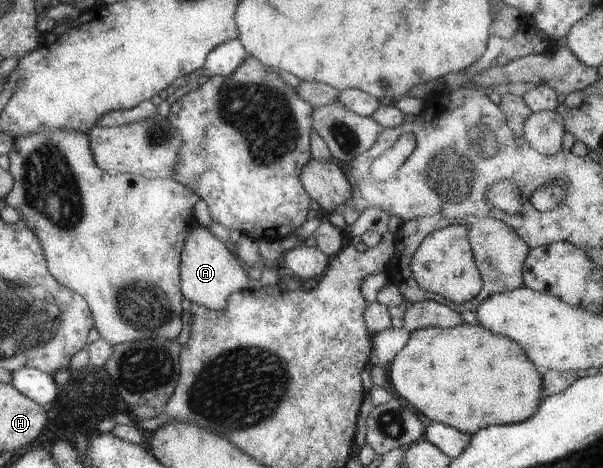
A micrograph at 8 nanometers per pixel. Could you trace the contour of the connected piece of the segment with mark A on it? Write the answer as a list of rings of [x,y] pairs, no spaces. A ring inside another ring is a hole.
[[[198,227],[185,238],[180,255],[179,291],[181,295],[192,304],[200,305],[211,311],[225,311],[227,298],[233,293],[248,288],[248,274],[243,271],[242,264],[238,262],[231,246],[223,244],[214,238],[208,228]]]

